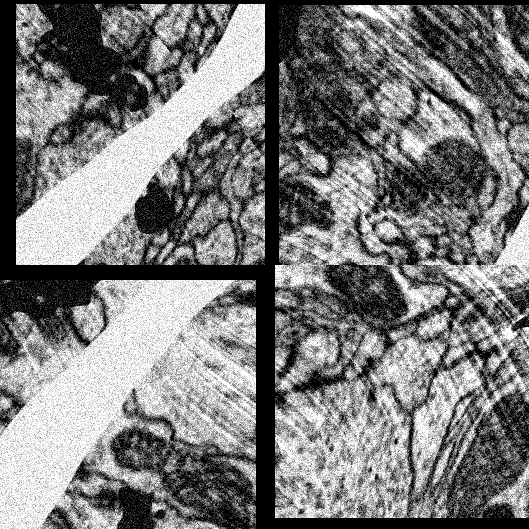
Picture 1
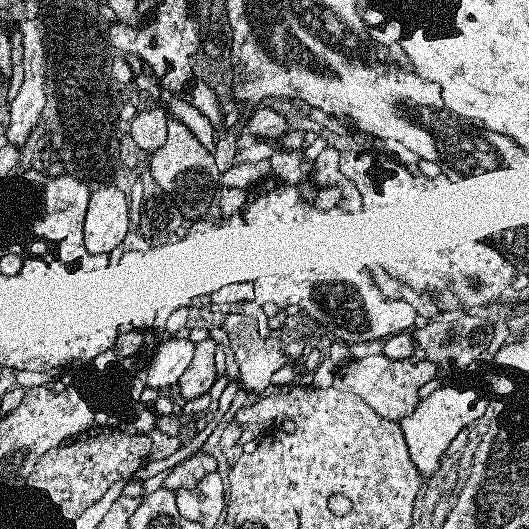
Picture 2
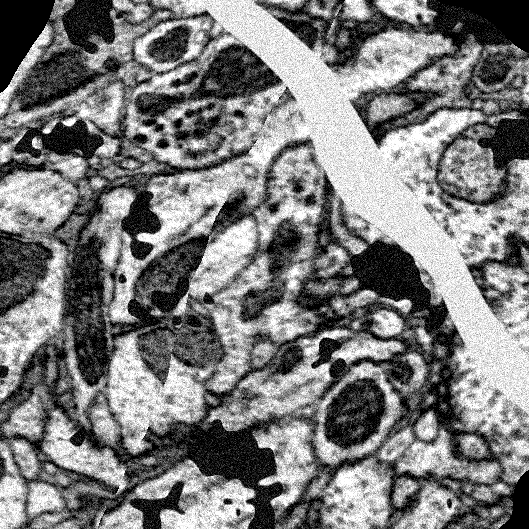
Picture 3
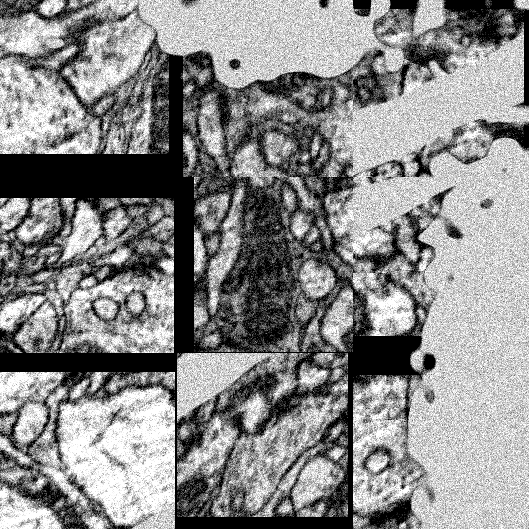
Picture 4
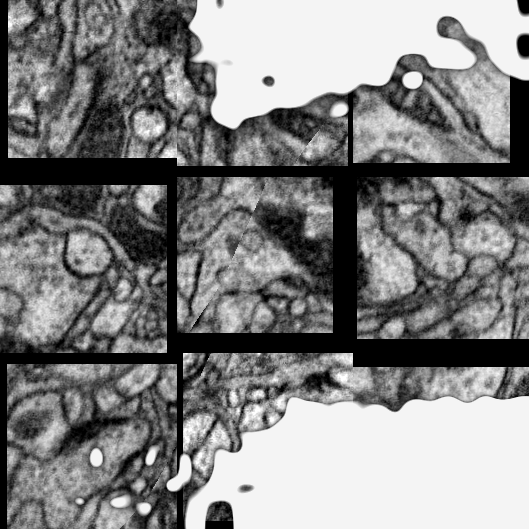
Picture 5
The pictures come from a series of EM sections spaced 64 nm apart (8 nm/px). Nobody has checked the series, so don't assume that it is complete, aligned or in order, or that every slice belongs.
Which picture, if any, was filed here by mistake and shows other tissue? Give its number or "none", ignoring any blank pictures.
3

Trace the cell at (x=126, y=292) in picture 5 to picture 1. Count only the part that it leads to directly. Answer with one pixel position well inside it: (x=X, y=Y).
(x=387, y=231)

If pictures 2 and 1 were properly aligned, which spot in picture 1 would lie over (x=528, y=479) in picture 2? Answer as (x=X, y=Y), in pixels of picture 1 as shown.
(x=505, y=461)

